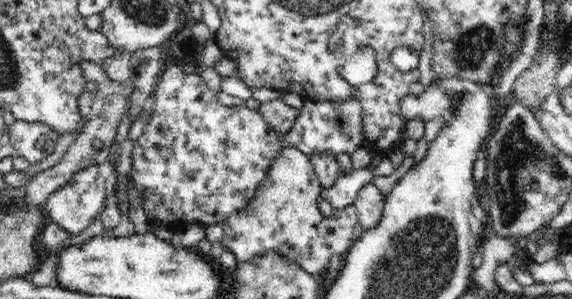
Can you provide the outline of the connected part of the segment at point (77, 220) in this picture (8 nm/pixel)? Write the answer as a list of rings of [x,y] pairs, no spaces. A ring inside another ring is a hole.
[[[96,165],[74,174],[74,177],[66,185],[52,193],[45,201],[50,221],[66,229],[66,232],[72,236],[82,233],[96,219],[96,215],[106,199],[106,185],[104,183],[105,179],[100,175],[99,167]]]

